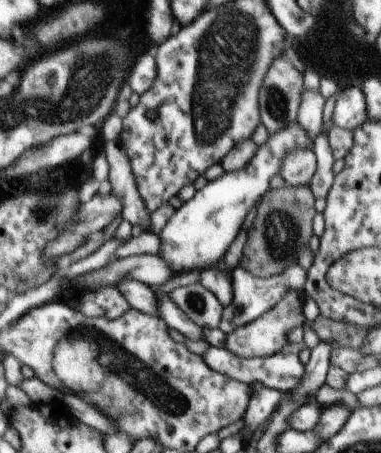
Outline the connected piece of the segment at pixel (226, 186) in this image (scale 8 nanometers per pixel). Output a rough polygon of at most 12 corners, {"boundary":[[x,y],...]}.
{"boundary":[[297,122],[252,162],[198,190],[158,234],[175,274],[221,264],[282,158]]}

